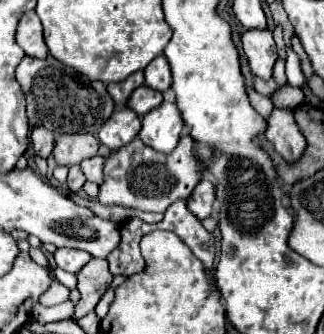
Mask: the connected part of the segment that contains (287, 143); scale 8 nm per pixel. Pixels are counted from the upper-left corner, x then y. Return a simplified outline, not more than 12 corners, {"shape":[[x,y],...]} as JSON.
{"shape":[[273,109],[265,119],[265,137],[275,151],[295,161],[305,151],[305,137],[295,109]]}

